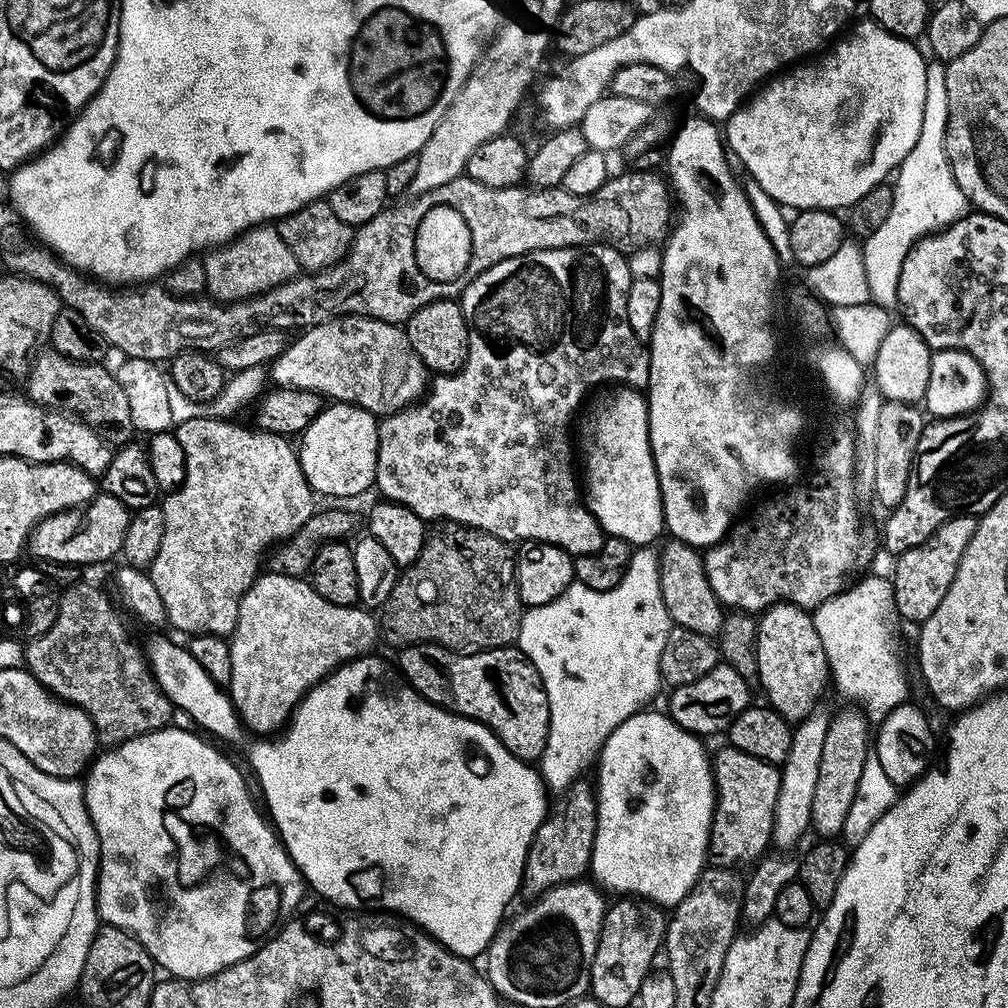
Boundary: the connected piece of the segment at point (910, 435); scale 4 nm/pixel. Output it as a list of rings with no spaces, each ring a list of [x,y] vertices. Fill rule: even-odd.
[[[885,400],[878,414],[878,435],[874,442],[874,482],[870,492],[876,495],[877,502],[885,510],[896,508],[908,489],[912,463],[918,450],[918,438],[922,438],[926,423],[925,413],[920,413],[920,410],[915,404]]]

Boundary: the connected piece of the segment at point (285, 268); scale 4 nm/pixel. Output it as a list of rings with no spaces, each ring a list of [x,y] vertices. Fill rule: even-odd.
[[[271,223],[250,227],[230,243],[211,249],[203,257],[203,262],[206,266],[207,295],[213,300],[219,300],[221,304],[260,296],[276,284],[292,280],[301,271],[300,263],[294,258],[294,254],[290,254],[286,242],[282,242],[282,234],[278,234]]]

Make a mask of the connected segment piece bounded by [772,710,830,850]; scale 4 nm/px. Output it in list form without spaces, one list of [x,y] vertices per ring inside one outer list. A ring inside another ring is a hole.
[[[817,710],[799,721],[792,729],[790,754],[780,768],[780,789],[778,806],[774,808],[774,830],[772,844],[780,850],[792,850],[792,847],[804,836],[804,831],[812,828],[811,807],[814,801],[814,790],[817,789],[818,768],[821,765],[822,746],[829,723],[829,713]]]

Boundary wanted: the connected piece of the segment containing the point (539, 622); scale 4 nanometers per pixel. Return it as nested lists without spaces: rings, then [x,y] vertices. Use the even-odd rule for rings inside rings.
[[[640,546],[632,553],[628,572],[610,590],[590,590],[590,586],[574,582],[558,598],[537,608],[528,608],[520,620],[516,644],[520,652],[538,670],[546,690],[550,718],[548,737],[538,761],[538,771],[545,789],[552,794],[564,794],[588,767],[593,767],[606,738],[626,718],[641,711],[662,688],[660,663],[666,638],[674,627],[660,589],[660,558],[648,546]]]

